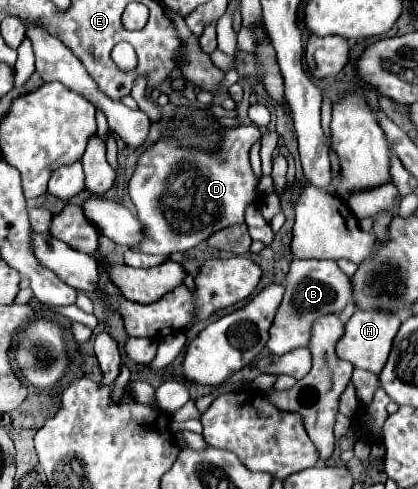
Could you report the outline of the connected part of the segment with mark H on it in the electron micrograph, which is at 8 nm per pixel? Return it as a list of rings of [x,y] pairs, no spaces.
[[[366,309],[366,311],[356,311],[350,321],[346,323],[346,333],[344,337],[338,341],[338,357],[350,361],[356,369],[366,369],[372,373],[380,373],[382,367],[386,365],[390,347],[392,347],[392,339],[400,329],[400,315],[394,313],[382,313],[378,309]]]

